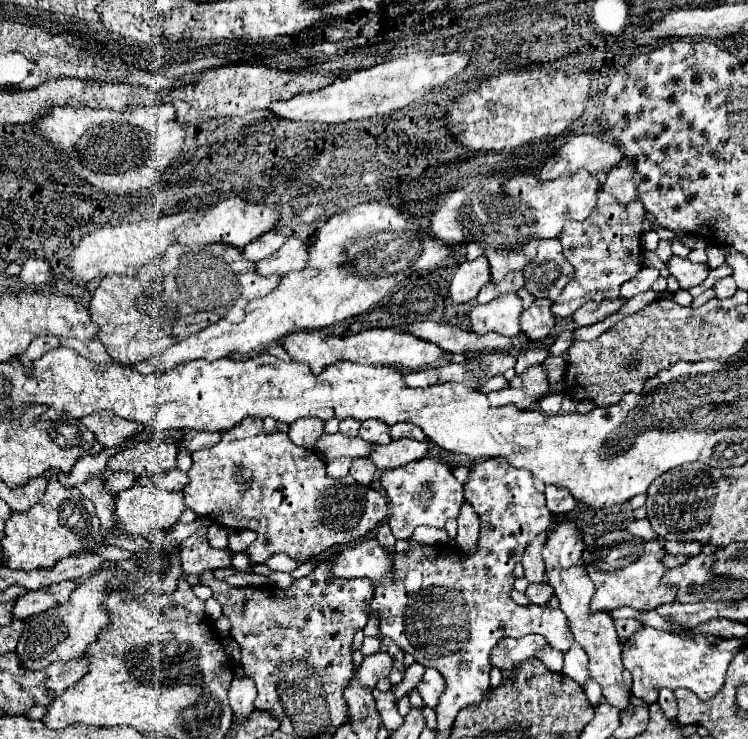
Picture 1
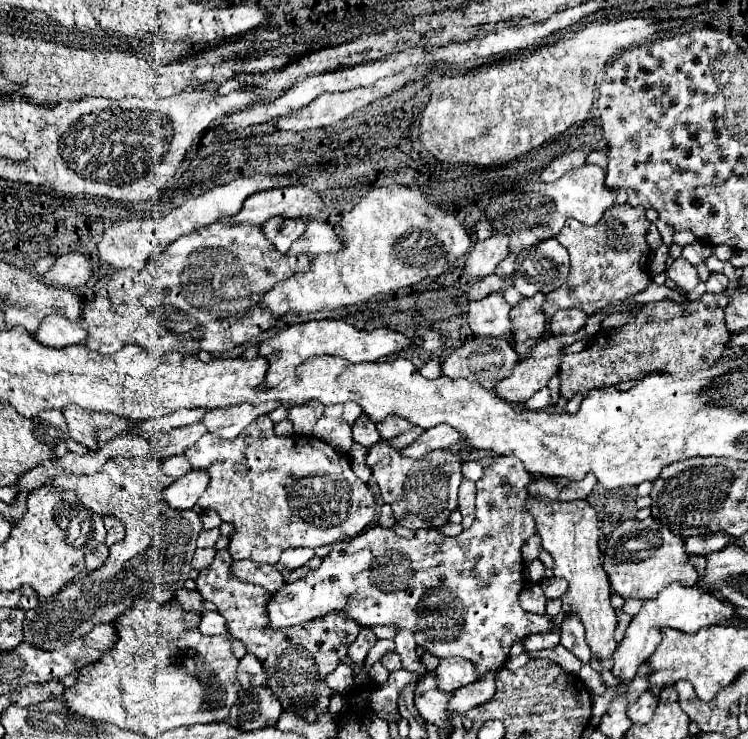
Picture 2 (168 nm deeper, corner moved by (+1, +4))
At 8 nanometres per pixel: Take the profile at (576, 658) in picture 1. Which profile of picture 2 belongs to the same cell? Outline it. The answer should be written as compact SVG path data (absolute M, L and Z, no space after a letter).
M571 613L571 617L561 623L561 645L567 647L573 655L577 655L583 663L589 663L591 649L585 643L583 623L579 621L579 617L575 617L575 613Z

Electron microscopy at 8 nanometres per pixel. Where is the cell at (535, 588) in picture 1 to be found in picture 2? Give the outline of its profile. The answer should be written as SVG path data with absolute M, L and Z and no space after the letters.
M551 577L551 579L545 579L541 583L541 589L545 593L545 597L553 599L553 597L563 597L563 591L567 591L567 581L565 579L557 579L557 577Z

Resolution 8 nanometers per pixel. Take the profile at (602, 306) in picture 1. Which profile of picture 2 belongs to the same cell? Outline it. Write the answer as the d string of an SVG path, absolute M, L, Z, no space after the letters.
M565 309L565 311L559 311L559 313L555 313L555 315L551 317L551 321L549 321L549 331L551 331L553 335L561 335L561 333L573 335L573 333L577 333L583 325L585 325L585 315L583 315L583 311L579 311L579 309Z

